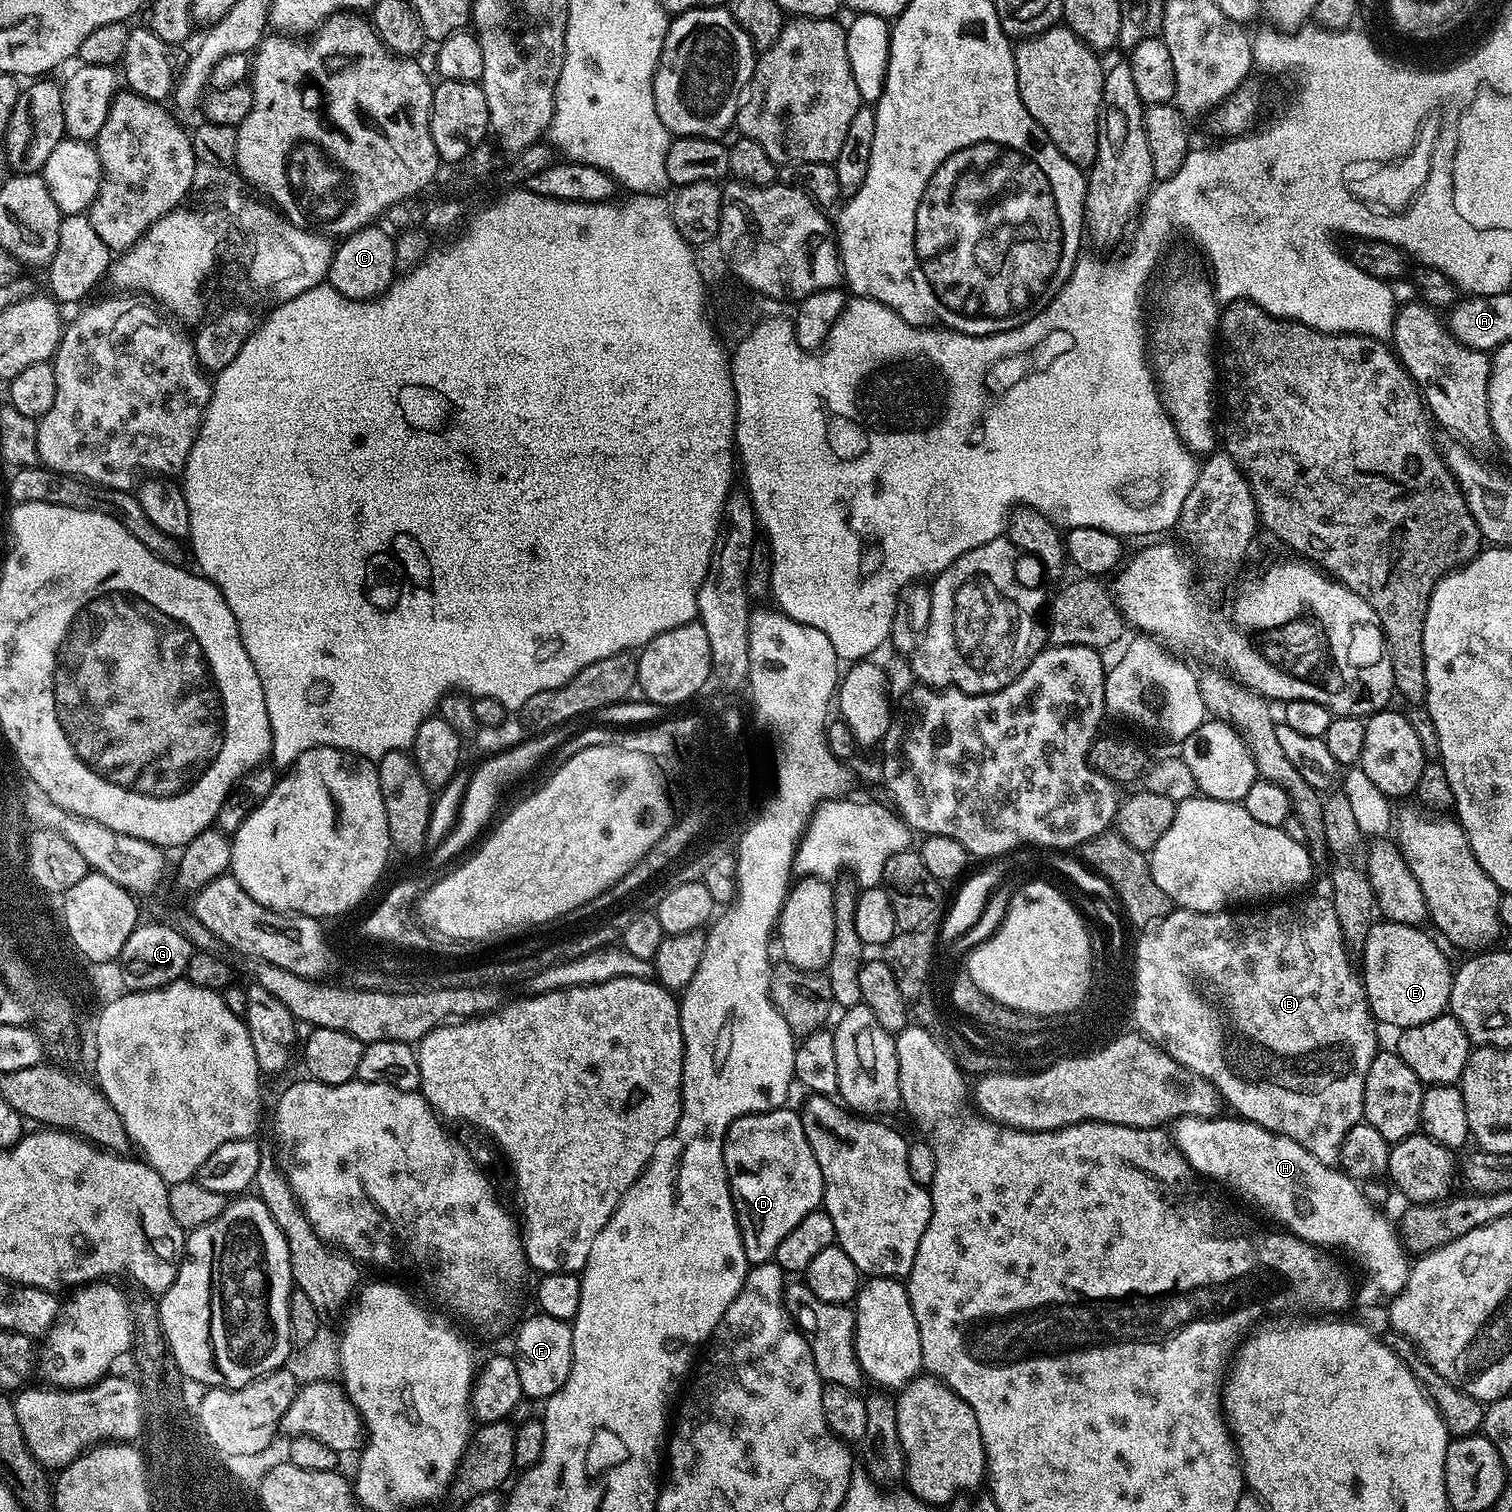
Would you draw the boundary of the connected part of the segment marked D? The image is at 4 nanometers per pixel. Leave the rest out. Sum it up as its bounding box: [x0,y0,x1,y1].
[724,1106,823,1266]

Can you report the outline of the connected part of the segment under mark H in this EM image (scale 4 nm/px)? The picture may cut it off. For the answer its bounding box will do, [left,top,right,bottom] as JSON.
[1174,1116,1410,1298]

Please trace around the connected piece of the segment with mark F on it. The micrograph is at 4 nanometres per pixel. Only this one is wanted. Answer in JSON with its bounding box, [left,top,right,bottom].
[514,1314,574,1402]

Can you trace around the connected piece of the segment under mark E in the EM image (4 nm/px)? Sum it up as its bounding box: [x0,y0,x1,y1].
[1360,921,1453,1030]

